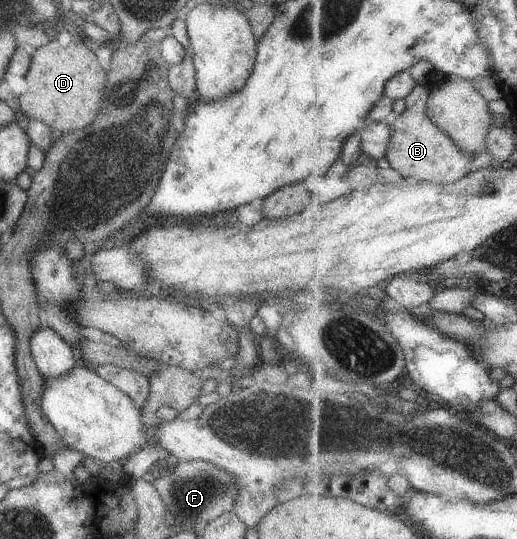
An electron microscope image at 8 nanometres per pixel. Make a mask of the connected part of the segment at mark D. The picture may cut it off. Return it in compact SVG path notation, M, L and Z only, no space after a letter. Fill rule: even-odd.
M56 39L37 47L30 58L30 65L26 75L23 75L27 83L25 95L18 98L17 106L28 118L32 118L47 125L51 131L59 131L62 134L70 133L86 127L94 121L96 113L102 107L104 88L106 87L107 73L100 67L94 53L86 47L84 41L73 39L66 47L58 44Z

